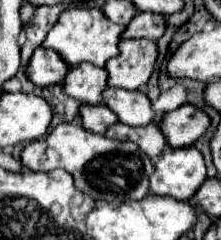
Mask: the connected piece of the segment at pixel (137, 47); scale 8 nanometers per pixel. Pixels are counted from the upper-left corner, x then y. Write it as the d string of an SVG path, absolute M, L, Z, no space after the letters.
M119 41L119 55L109 59L105 65L107 85L123 89L141 89L155 69L157 55L159 53L155 41Z

